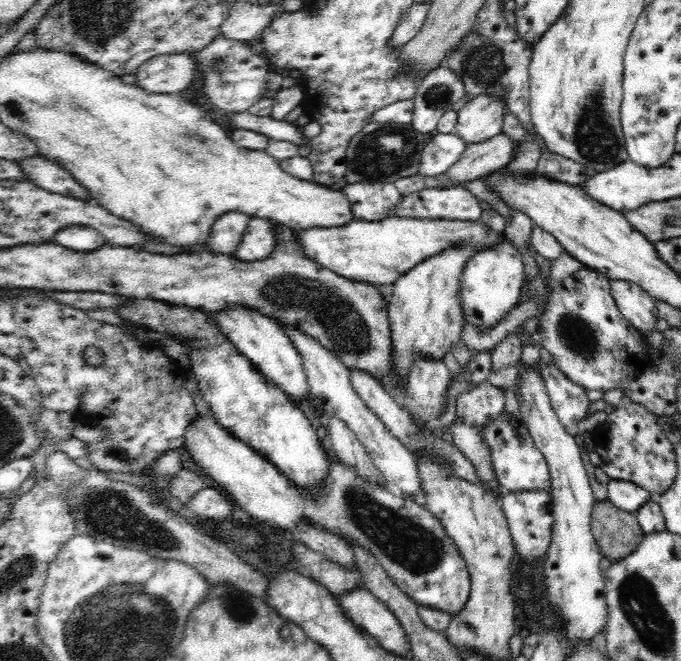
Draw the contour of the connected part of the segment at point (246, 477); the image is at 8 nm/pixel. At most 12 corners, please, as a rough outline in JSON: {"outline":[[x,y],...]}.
{"outline":[[213,418],[185,447],[254,520],[348,537],[452,617],[468,565],[412,498],[334,460],[316,497]]}

